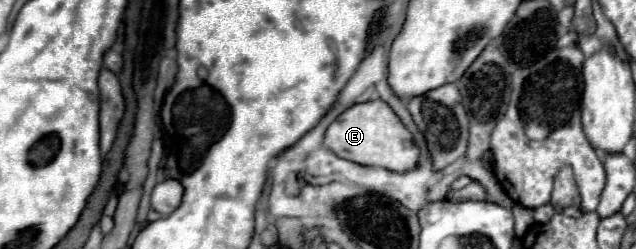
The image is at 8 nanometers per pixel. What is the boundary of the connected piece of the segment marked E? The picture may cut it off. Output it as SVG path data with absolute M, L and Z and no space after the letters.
M383 100L353 104L327 128L323 144L339 158L359 162L365 166L381 166L395 172L415 168L419 150L411 140L411 132L399 122L393 110Z

